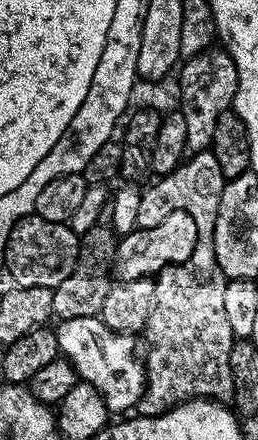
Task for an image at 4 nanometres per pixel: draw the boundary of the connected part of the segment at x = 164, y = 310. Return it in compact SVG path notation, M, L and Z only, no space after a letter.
M209 151L191 153L182 165L178 165L174 171L160 176L158 179L161 180L163 185L175 185L175 189L171 189L171 193L167 193L167 197L171 197L173 211L185 211L189 215L193 215L193 223L197 223L197 247L193 247L193 255L189 255L189 259L185 259L180 265L165 266L154 278L155 294L153 295L153 307L149 311L149 319L141 333L141 341L143 337L144 343L147 344L147 361L145 357L147 384L144 387L144 393L134 408L134 412L141 417L160 417L165 411L169 411L174 405L179 405L183 401L206 399L227 403L231 401L231 396L233 395L233 375L229 367L229 351L233 347L236 337L229 327L229 318L225 316L225 287L229 279L221 271L221 263L217 263L217 251L215 250L215 224L217 223L217 211L221 203L221 191L225 184L225 178L221 175L221 166L217 164L217 159Z

